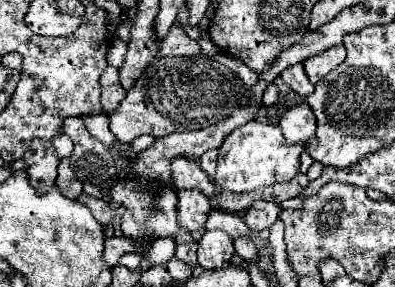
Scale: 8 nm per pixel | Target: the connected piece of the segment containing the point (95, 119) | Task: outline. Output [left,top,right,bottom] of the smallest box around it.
[85,113,117,147]

